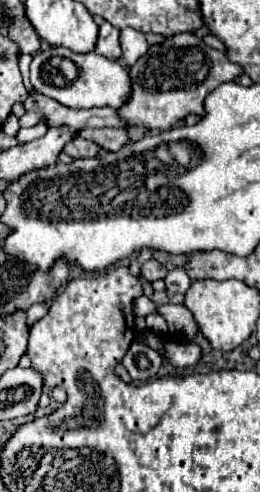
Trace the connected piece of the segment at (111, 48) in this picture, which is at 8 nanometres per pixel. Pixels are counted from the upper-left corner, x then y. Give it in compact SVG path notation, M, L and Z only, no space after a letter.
M103 22L99 26L99 38L97 38L97 46L95 52L109 58L109 60L119 60L121 58L121 46L119 46L119 30L109 24Z

